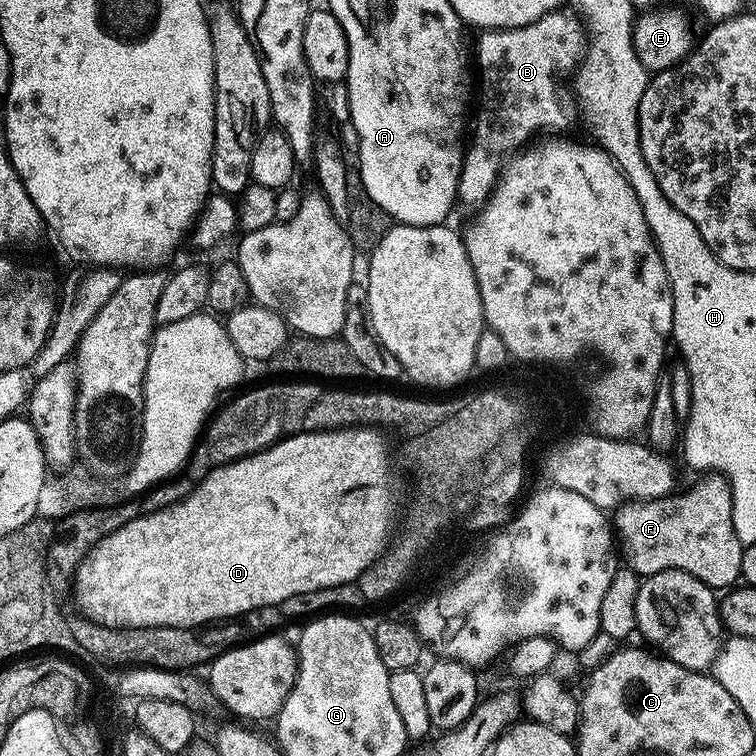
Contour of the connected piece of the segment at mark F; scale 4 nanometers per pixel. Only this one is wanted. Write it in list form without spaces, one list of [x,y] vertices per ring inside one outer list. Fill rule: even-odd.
[[[708,474],[684,493],[623,501],[615,511],[613,525],[618,548],[624,551],[623,563],[637,576],[652,576],[666,568],[689,572],[713,590],[728,590],[741,579],[740,567],[745,545],[741,544],[732,521],[732,486],[723,474]]]

